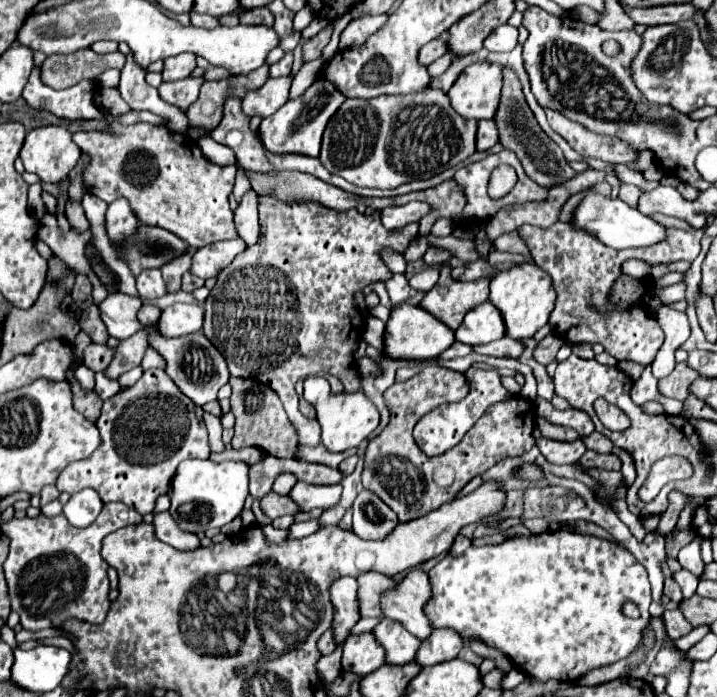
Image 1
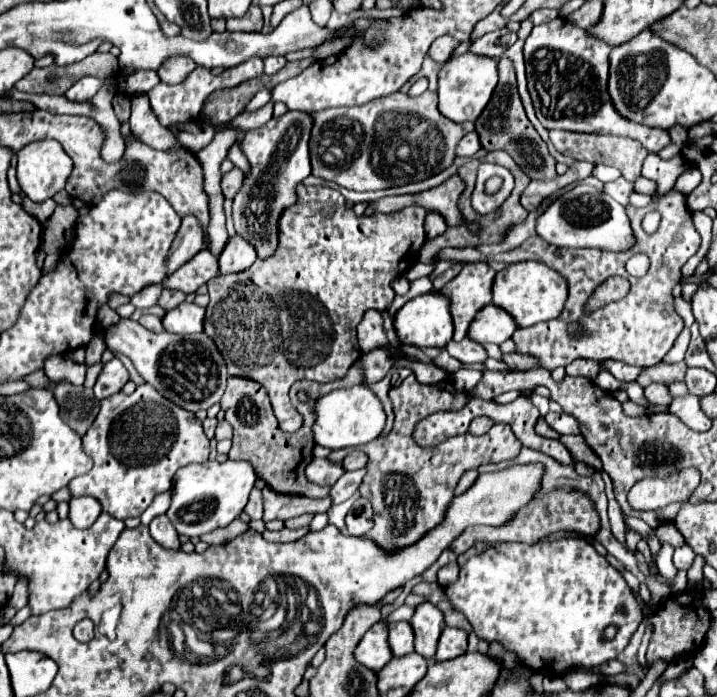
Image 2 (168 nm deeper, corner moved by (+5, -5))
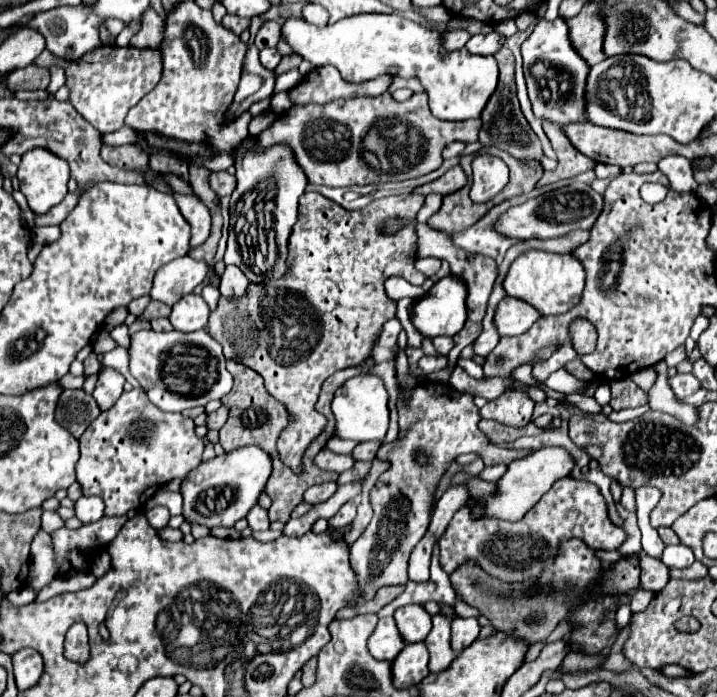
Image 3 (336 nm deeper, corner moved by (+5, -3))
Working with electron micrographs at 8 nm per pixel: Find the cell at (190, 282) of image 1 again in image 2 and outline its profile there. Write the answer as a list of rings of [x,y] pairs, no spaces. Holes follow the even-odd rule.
[[[164,289],[162,291],[162,297],[160,297],[160,305],[164,307],[164,309],[174,309],[174,307],[178,307],[182,301],[186,301],[186,293],[182,293],[182,291],[178,291],[178,289]]]

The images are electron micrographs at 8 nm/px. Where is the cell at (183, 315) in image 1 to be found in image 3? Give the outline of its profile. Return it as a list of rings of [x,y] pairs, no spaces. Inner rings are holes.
[[[190,293],[190,295],[184,295],[172,307],[170,323],[174,325],[176,331],[198,331],[206,327],[208,315],[210,315],[210,309],[202,299],[202,295]]]

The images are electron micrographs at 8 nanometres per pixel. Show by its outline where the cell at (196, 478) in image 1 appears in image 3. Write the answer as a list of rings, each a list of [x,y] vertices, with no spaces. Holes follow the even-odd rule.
[[[240,447],[232,453],[224,453],[210,461],[200,463],[190,475],[182,481],[182,497],[184,497],[184,519],[190,523],[198,523],[204,527],[234,527],[238,519],[244,519],[248,511],[258,503],[258,497],[264,493],[266,479],[272,471],[272,459],[260,447]]]

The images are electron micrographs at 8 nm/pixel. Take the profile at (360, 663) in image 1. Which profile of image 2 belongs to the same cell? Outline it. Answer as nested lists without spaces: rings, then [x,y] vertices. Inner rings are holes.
[[[378,621],[370,631],[364,633],[362,641],[358,641],[358,645],[354,647],[356,661],[366,669],[380,671],[392,659],[386,637],[388,637],[386,623]]]

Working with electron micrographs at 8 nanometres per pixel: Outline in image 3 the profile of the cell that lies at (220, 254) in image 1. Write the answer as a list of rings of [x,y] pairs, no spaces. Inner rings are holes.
[[[182,257],[160,267],[154,285],[150,289],[150,297],[172,307],[182,295],[192,293],[206,277],[208,265],[204,261],[194,261],[192,257]]]

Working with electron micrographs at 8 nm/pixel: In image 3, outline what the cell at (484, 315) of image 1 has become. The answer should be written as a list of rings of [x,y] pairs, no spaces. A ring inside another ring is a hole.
[[[504,297],[494,315],[498,333],[506,337],[526,333],[538,319],[540,315],[530,307],[530,303],[522,303],[522,299],[514,297]]]

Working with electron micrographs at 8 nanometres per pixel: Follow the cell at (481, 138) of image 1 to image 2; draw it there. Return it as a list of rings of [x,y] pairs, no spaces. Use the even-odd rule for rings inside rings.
[[[470,131],[460,143],[458,143],[458,155],[460,157],[472,157],[478,149],[480,149],[482,145],[480,145],[480,137],[478,137],[478,133],[476,131]]]

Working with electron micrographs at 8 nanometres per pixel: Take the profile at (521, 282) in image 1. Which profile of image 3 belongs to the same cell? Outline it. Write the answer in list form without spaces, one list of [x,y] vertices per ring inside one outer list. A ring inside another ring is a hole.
[[[530,249],[514,259],[504,281],[504,289],[510,297],[518,297],[534,305],[540,315],[558,315],[570,311],[582,297],[584,291],[584,267],[574,255],[560,255]]]

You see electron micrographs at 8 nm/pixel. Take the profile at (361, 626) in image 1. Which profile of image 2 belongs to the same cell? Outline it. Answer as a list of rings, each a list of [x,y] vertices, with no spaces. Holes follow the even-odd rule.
[[[402,605],[401,607],[394,610],[388,618],[384,619],[387,624],[397,622],[397,621],[409,621],[414,614],[414,607],[409,607],[407,605]]]

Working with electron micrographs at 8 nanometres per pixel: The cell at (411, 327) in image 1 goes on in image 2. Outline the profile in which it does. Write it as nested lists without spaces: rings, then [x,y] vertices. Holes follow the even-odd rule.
[[[440,291],[414,297],[396,313],[394,329],[402,345],[442,349],[454,333],[448,299]]]

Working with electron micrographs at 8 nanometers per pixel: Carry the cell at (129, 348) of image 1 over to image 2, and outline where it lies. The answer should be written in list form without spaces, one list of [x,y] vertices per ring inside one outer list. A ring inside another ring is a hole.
[[[114,357],[112,361],[104,363],[102,373],[98,375],[98,381],[94,385],[96,399],[106,399],[106,397],[118,393],[126,381],[128,381],[128,371],[122,365],[122,361],[118,357]]]

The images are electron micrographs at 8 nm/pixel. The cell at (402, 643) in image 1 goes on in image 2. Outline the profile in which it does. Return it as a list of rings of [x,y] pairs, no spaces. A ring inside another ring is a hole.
[[[408,621],[388,625],[388,645],[394,657],[404,657],[414,651],[414,633]]]

